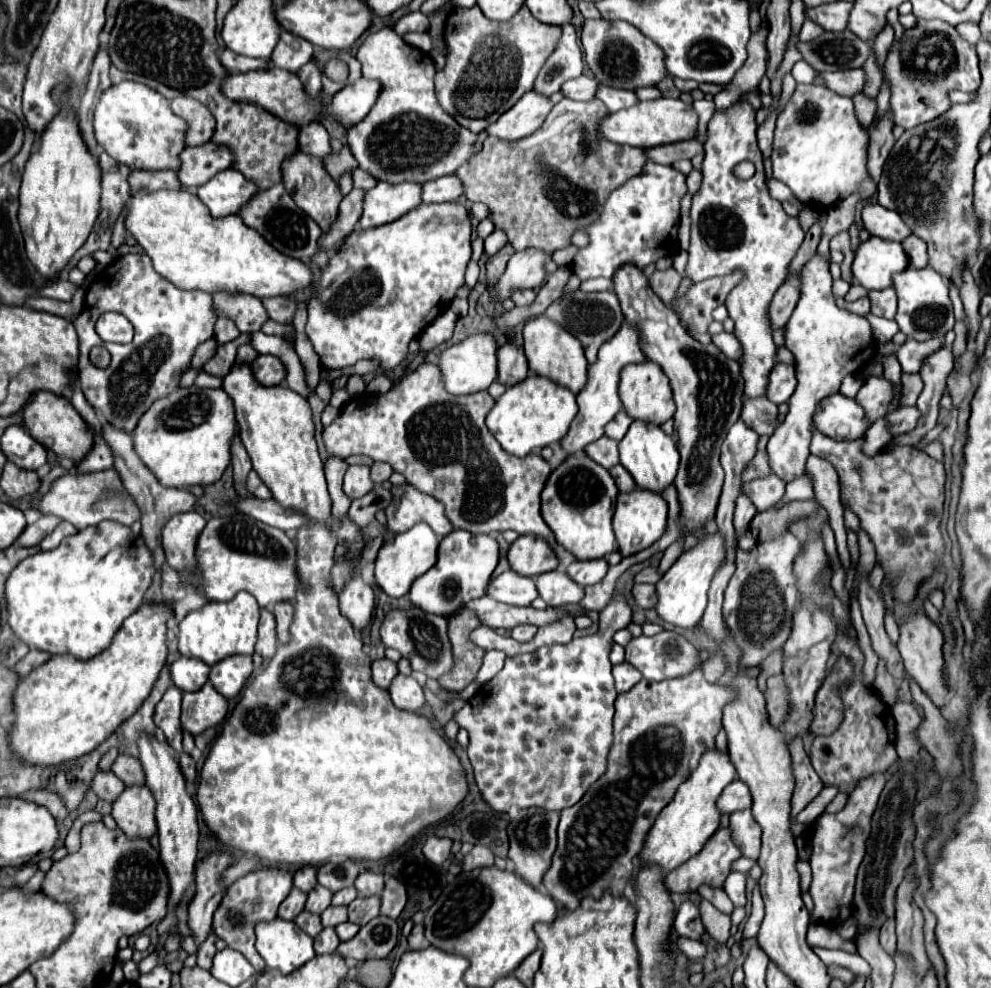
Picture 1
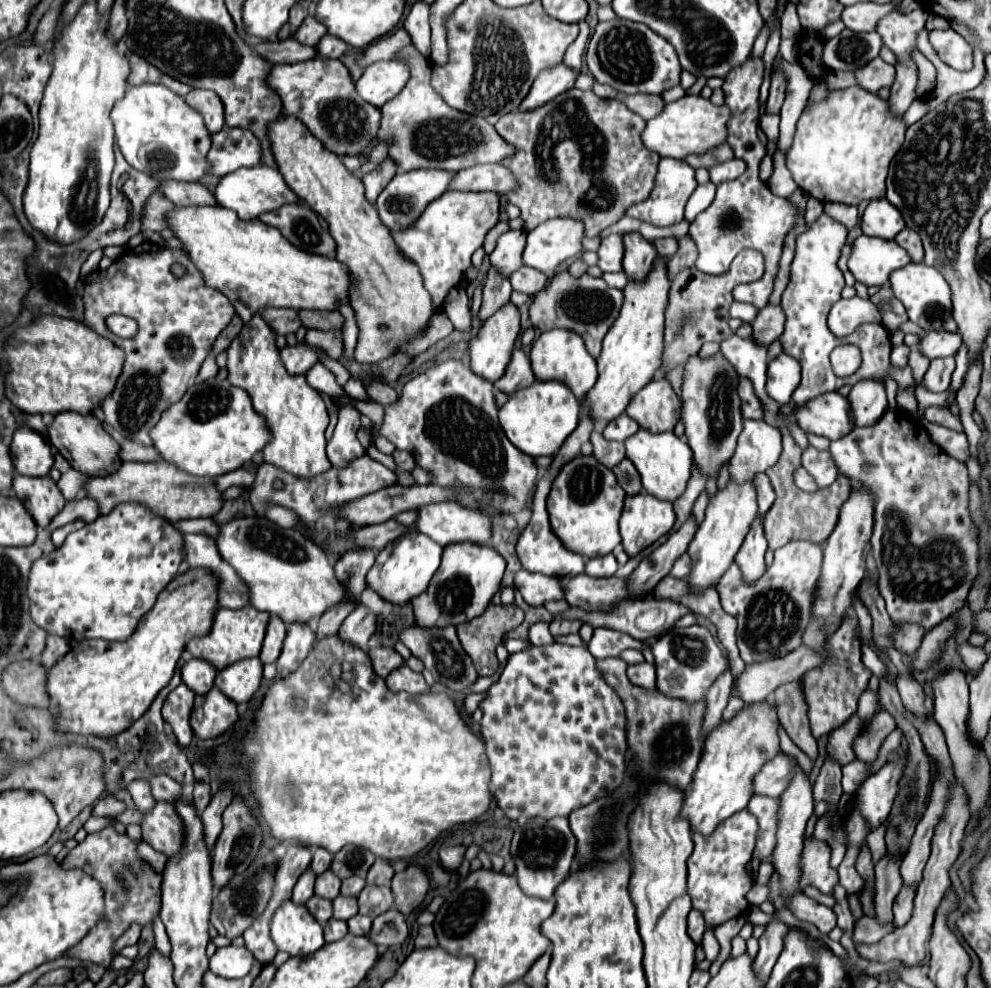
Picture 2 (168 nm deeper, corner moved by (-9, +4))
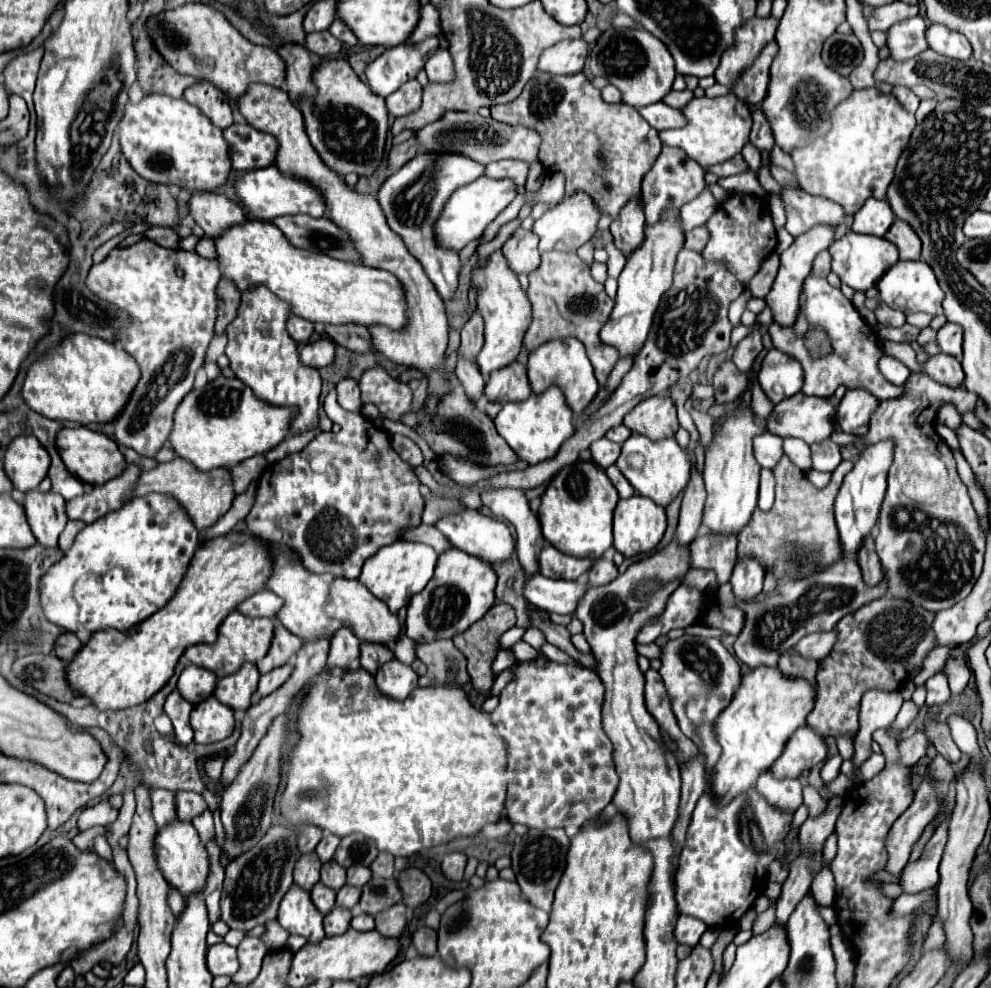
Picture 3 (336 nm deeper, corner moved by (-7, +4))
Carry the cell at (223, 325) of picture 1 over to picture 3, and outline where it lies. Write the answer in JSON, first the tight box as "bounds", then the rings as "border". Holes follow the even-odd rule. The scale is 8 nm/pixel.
{"bounds":[214,221,406,329],"border":[[[244,221],[242,225],[234,225],[214,239],[216,247],[216,261],[222,269],[222,275],[230,279],[240,293],[248,293],[252,287],[264,285],[268,287],[276,297],[286,301],[290,305],[290,311],[298,317],[304,317],[312,323],[332,323],[332,325],[342,325],[342,323],[358,323],[358,325],[388,325],[392,329],[402,329],[406,325],[406,301],[404,301],[404,291],[398,285],[398,279],[380,269],[372,269],[360,263],[348,263],[348,261],[338,261],[322,253],[312,253],[306,249],[298,249],[288,243],[284,233],[268,223],[268,221]]]}

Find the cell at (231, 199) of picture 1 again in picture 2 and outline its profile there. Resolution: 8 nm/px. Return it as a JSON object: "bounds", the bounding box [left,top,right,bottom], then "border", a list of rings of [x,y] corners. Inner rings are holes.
{"bounds":[214,165,300,221],"border":[[[258,165],[252,169],[238,169],[234,173],[224,175],[220,179],[214,195],[222,207],[236,211],[240,219],[248,219],[248,221],[258,219],[262,213],[280,209],[282,205],[300,203],[298,195],[294,191],[290,191],[288,185],[284,183],[280,171],[276,167],[268,167],[268,165]]]}

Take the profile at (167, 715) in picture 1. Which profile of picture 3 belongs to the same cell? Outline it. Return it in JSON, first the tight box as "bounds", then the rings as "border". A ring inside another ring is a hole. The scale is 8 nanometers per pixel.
{"bounds":[164,689,192,745],"border":[[[174,689],[164,705],[164,713],[170,717],[174,725],[174,735],[180,745],[190,745],[192,743],[192,727],[190,727],[190,711],[192,703],[188,703],[178,689]]]}

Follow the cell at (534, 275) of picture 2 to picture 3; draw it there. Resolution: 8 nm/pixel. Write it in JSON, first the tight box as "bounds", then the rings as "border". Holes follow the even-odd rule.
{"bounds":[502,229,540,275],"border":[[[518,229],[510,241],[504,243],[502,247],[502,255],[508,261],[508,267],[520,275],[530,275],[532,271],[536,271],[540,267],[540,251],[538,251],[538,241],[536,237],[532,237],[530,231]]]}

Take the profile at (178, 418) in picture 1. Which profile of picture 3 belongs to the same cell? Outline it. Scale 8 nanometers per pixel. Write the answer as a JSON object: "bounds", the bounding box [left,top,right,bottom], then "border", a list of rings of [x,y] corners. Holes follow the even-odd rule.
{"bounds":[168,375,288,471],"border":[[[220,375],[206,387],[192,389],[178,405],[174,413],[174,427],[168,435],[168,445],[178,457],[190,461],[198,471],[212,471],[218,467],[228,469],[244,459],[262,455],[276,447],[284,439],[284,429],[288,429],[288,409],[268,409],[268,405],[252,397],[252,391],[240,379],[228,379]]]}

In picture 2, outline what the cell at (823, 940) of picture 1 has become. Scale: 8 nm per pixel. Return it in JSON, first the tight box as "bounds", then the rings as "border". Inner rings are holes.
{"bounds":[854,917,896,943],"border":[[[862,917],[856,921],[854,927],[854,943],[876,943],[878,939],[882,939],[886,933],[894,931],[896,925],[894,921],[888,921],[886,925],[882,925],[880,921],[876,921],[876,917]]]}

